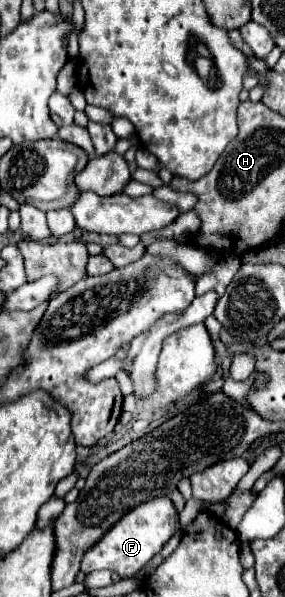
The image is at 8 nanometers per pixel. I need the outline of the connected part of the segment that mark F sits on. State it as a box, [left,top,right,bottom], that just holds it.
[81,498,181,578]

